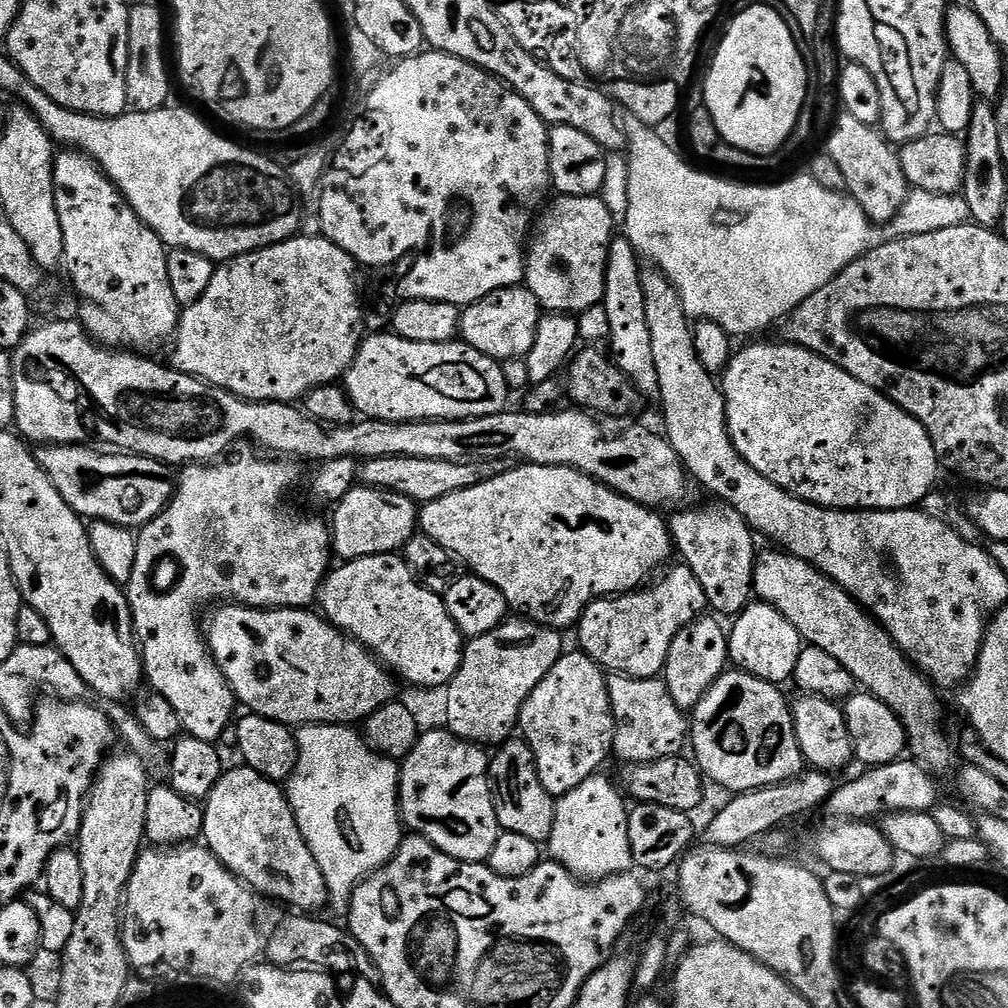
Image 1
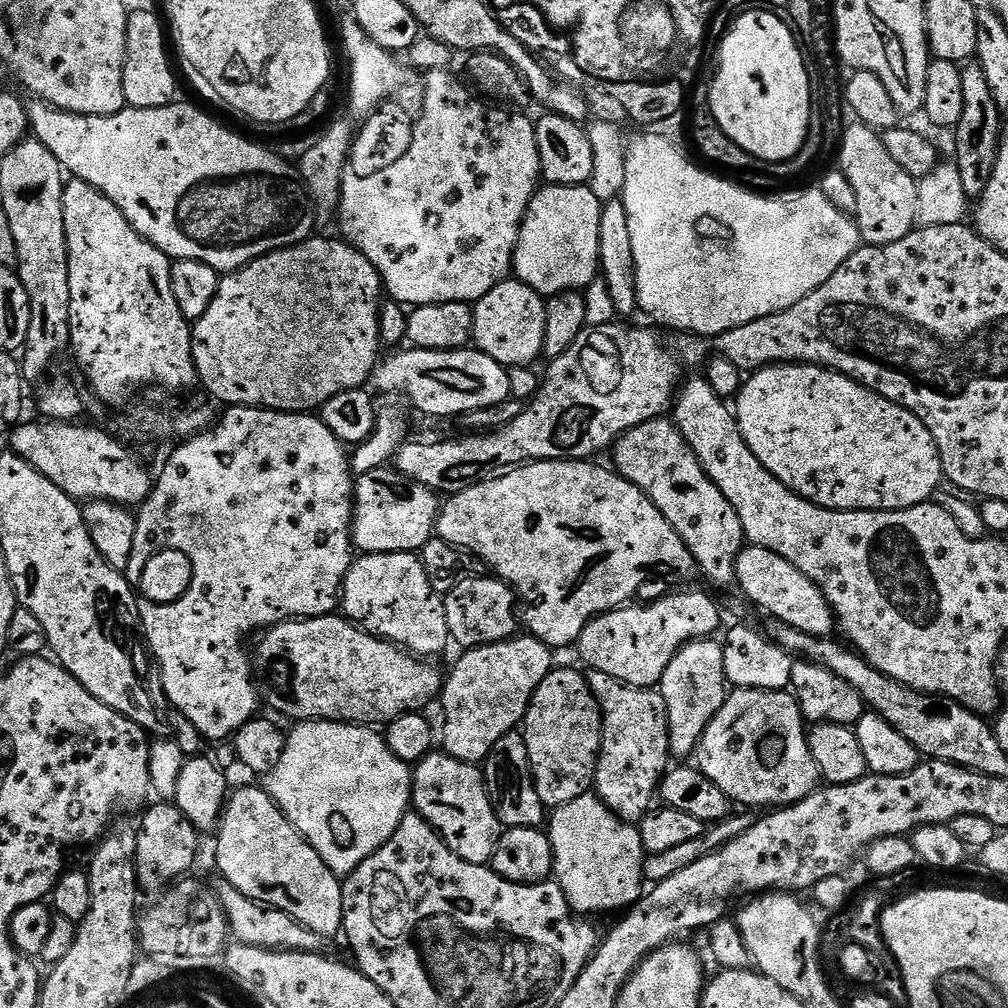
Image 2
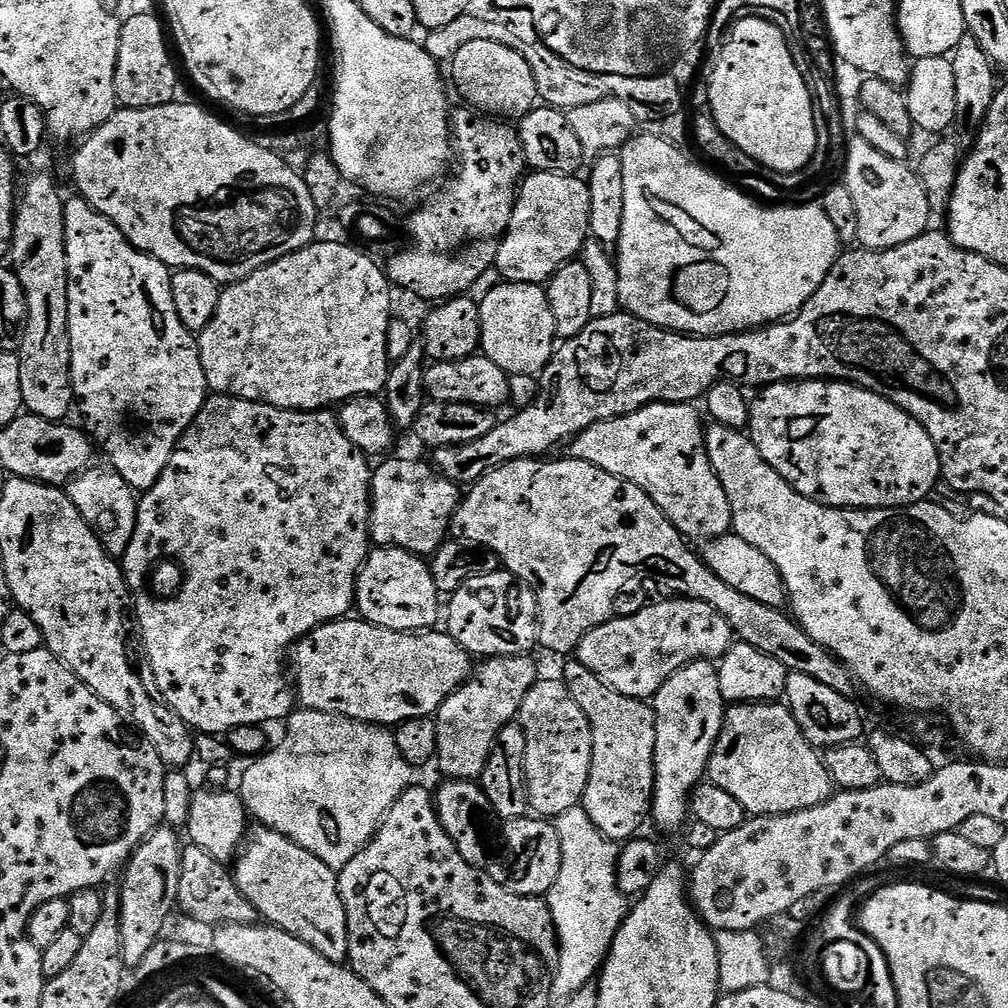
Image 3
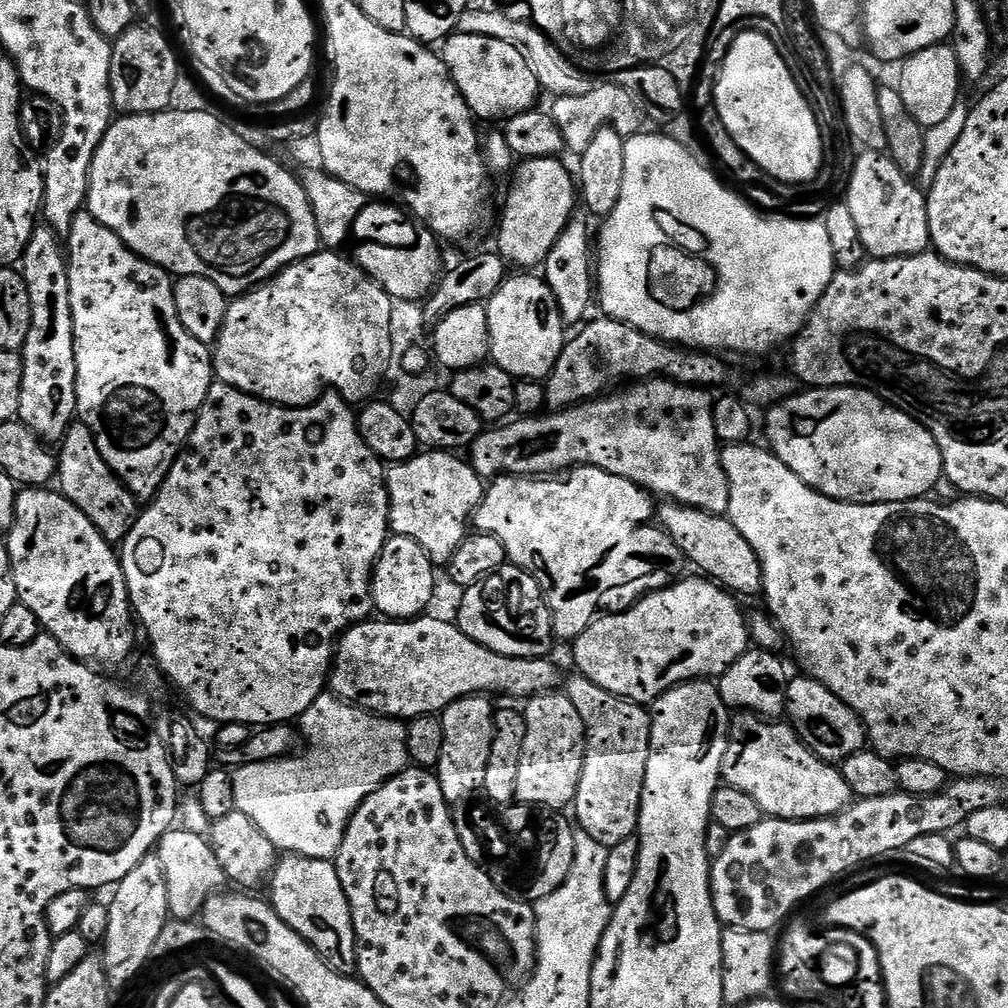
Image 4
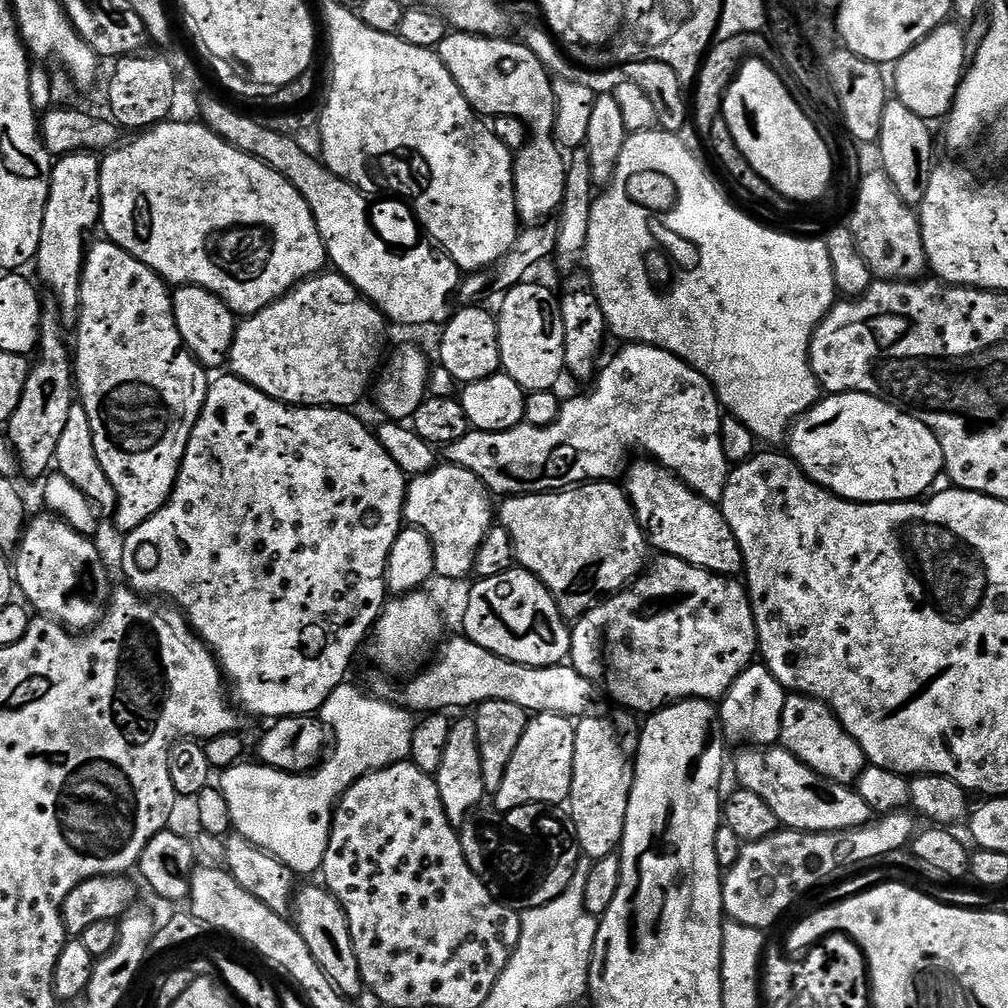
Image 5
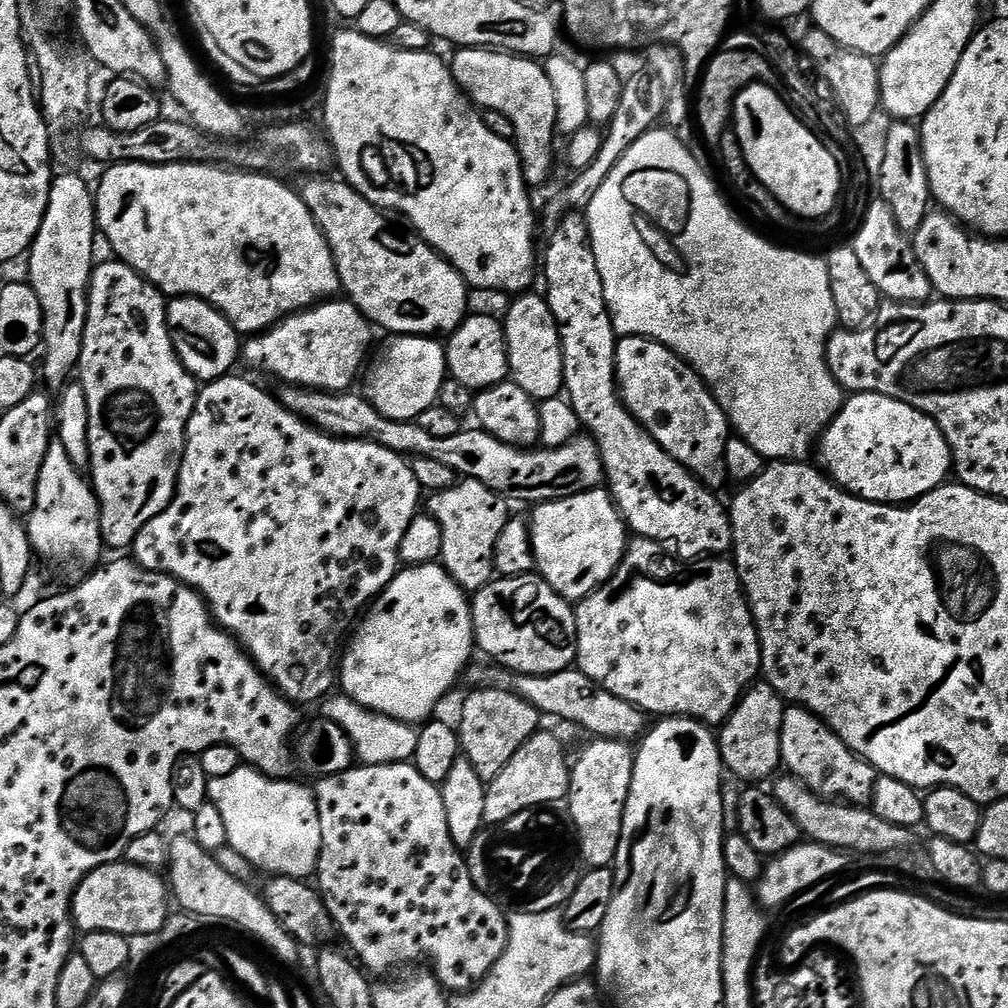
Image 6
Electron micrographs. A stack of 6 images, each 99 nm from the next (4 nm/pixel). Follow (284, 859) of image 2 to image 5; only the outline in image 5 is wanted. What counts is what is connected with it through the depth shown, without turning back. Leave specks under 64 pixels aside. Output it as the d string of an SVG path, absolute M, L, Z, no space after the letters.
M319 883L309 888L301 887L294 901L294 923L302 934L306 946L310 946L310 954L314 954L314 962L330 978L330 982L345 998L357 998L365 995L362 970L358 970L358 954L354 950L354 942L350 938L350 926L342 906L332 897L332 893Z

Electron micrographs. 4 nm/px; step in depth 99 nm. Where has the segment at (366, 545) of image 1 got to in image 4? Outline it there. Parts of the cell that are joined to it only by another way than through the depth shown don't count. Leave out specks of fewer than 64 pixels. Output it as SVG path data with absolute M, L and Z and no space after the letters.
M424 450L406 462L391 465L386 472L391 531L397 536L414 538L436 566L451 564L456 551L468 539L476 508L486 491L485 481L471 463L458 457L450 452Z

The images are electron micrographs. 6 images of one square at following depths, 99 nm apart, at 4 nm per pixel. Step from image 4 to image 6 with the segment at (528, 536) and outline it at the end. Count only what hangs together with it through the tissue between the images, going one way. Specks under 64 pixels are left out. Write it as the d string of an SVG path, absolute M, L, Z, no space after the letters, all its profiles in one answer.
M603 487L600 488L592 488L589 492L577 490L570 496L563 496L560 500L548 500L545 504L537 504L531 509L532 516L530 515L528 520L532 553L536 559L535 571L540 579L547 582L562 599L569 602L582 601L595 588L601 588L616 573L616 567L619 566L624 557L624 550L630 543L624 517L616 509L616 503L612 501L612 493Z

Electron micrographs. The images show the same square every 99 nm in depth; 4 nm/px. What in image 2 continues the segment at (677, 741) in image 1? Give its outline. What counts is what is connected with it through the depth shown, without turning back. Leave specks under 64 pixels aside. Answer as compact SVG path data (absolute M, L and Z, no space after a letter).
M589 671L586 677L604 721L594 791L618 819L636 824L653 807L652 799L657 799L660 781L670 767L666 702L659 690L631 688L610 674Z

